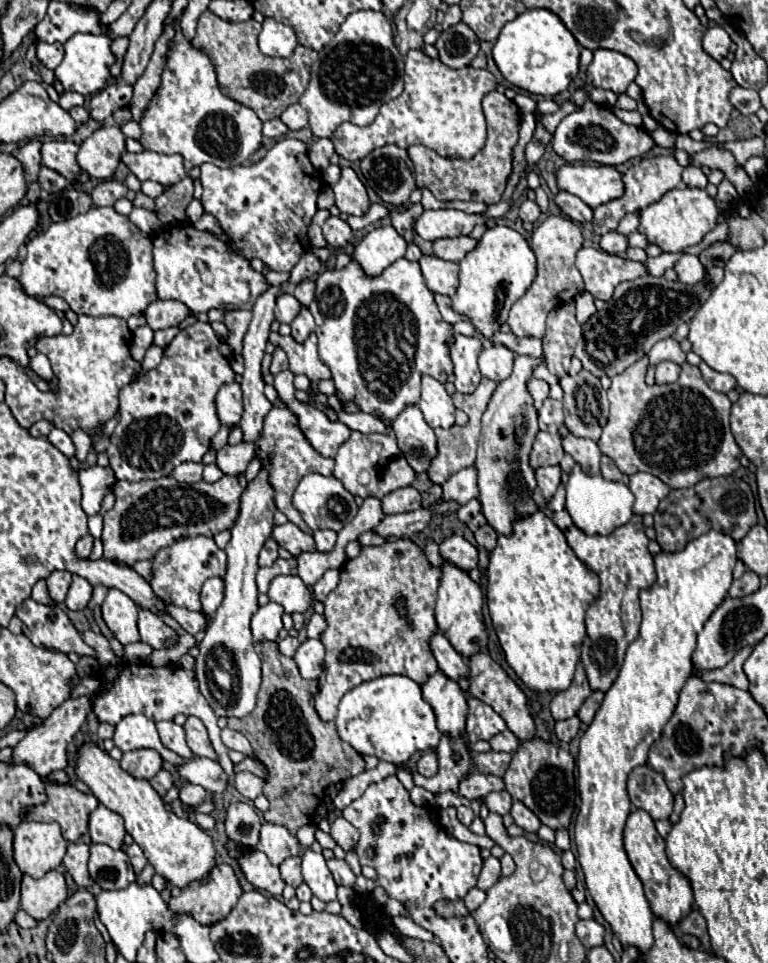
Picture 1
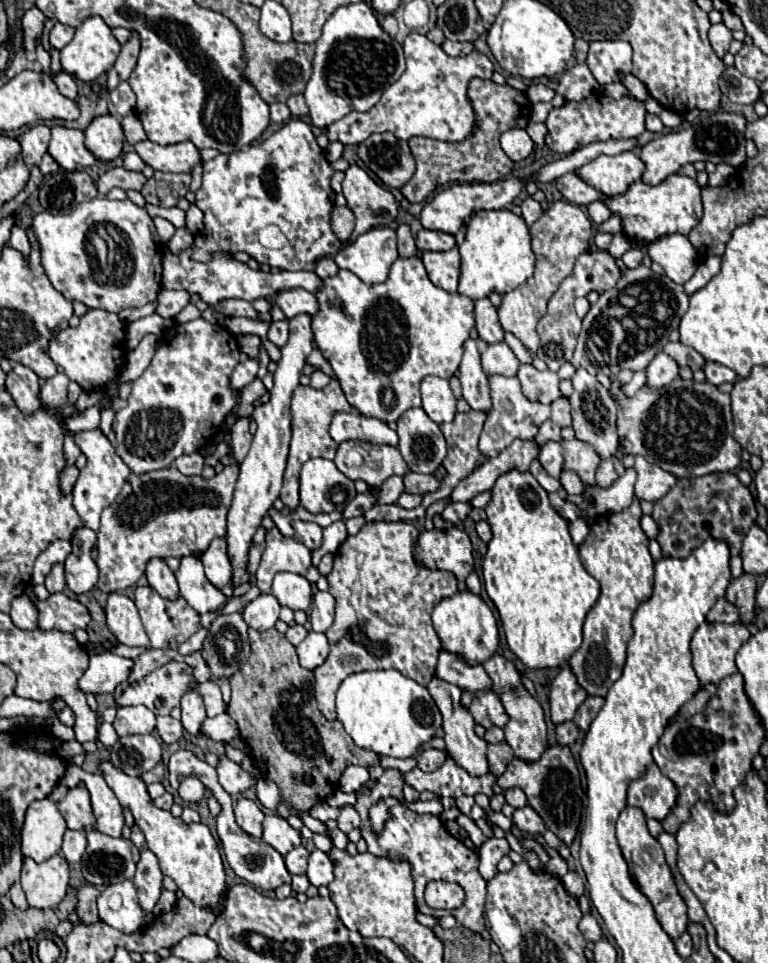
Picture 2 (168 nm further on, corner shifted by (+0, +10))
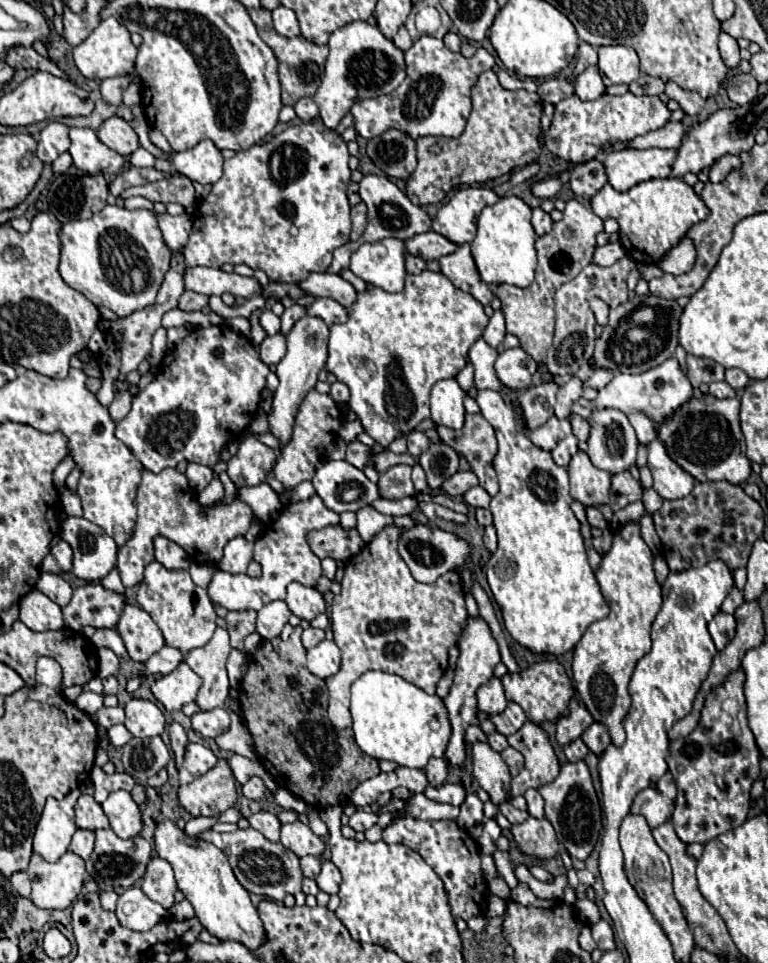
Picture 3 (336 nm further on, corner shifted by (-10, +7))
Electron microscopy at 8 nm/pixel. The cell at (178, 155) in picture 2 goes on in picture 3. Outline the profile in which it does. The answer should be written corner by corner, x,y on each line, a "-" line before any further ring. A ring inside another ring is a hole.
205,139
193,149
173,153
173,167
185,177
207,185
207,183
219,181
221,167
223,167
223,155
215,147
213,141

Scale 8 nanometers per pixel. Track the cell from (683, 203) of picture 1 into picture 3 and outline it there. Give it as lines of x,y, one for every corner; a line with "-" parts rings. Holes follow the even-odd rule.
677,177
641,181
639,185
623,193
615,191
607,183
595,197
591,197
591,209
601,219
613,217
619,223
621,245
627,257
643,265
659,265
663,255
669,249
673,249
679,243
679,239
683,239
689,227
709,217
709,209
693,191
693,187
685,185

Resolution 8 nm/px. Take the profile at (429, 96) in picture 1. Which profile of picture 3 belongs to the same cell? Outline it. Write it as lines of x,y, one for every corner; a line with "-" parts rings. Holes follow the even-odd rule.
421,35
421,39
405,51
405,65
407,77
395,91
383,97
355,101
351,107
355,129
361,137
371,139
387,129
399,129
413,139
423,135
459,137
471,113
471,89
479,75
495,65
495,59
485,49
477,49
475,55
467,59
461,53
449,51
441,39

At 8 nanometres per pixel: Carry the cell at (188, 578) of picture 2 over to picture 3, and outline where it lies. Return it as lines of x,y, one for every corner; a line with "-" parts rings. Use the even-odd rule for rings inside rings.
313,493
305,501
287,505
273,523
265,525
267,529
255,541
253,558
263,567
261,579
253,579
244,574
233,575
219,570
213,575
211,585
207,587
211,601
227,607
229,611
247,611
247,609
259,611
263,605
271,601
285,599
285,589
291,581
299,581
301,585
315,587
317,579
321,577
321,561
311,551
307,535
319,527
323,529
327,525
337,525
337,523
339,523
339,515
331,513
331,509
327,509
323,501
319,501
317,493

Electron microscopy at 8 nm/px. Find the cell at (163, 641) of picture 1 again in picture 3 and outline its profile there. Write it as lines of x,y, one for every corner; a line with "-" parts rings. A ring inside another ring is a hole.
151,561
145,569
145,577
137,591
137,603
141,605
143,611
151,615
151,619
163,631
165,643
181,649
183,653
189,653
195,647
203,647
217,629
215,625
217,615
211,599
207,597
207,589
197,587
191,581
187,569
173,571
159,565
159,561

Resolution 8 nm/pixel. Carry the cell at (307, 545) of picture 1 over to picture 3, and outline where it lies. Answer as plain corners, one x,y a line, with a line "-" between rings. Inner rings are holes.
331,525
313,531
309,535
309,545
319,559
333,557
347,563
365,547
365,541
359,537
357,529
343,529
341,525

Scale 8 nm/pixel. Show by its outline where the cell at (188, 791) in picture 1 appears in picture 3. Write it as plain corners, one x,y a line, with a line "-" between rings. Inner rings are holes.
217,759
217,765
211,767
205,775
197,777
195,781
191,781
187,785
181,785
179,791
177,791
177,799
179,799
179,805
187,813
191,813
193,817
219,817
227,809
235,807
237,787
235,787
235,777
233,777
233,771
229,767
229,761

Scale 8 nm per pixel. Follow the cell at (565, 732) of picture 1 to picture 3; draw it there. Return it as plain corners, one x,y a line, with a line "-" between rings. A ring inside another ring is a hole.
575,739
573,743
569,743
565,747
565,755
567,755
569,761
583,761
587,753
589,753
589,749
587,749
587,745
581,739

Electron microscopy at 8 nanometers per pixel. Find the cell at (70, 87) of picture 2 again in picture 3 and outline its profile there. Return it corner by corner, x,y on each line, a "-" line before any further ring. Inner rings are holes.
15,47
7,53
7,65
11,65
13,69
35,69
35,71
49,71
51,75
57,77
65,77
63,69
59,65
55,65
53,61
41,57
35,49
25,49
25,47

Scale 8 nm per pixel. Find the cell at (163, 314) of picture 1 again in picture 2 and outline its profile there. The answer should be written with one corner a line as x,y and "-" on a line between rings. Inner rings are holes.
161,290
157,294
155,312
161,318
175,318
189,304
189,294
185,290

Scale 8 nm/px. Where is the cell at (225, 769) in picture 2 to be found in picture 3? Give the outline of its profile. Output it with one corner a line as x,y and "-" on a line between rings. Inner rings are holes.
251,777
245,785
243,785
243,795
247,797
247,799
253,799
253,801
261,801
261,799
265,799
265,785
263,785
263,781
259,779
259,777

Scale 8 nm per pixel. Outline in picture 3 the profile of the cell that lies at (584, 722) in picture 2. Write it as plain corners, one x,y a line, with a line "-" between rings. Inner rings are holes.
593,723
593,725
581,735
581,739
583,739
583,743
585,743
597,757
601,757
603,749
607,749
607,745
611,743
611,741
609,741
609,735
607,735
607,729
605,729
605,725
601,725
601,723

